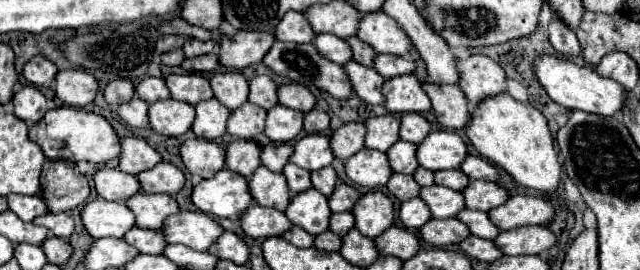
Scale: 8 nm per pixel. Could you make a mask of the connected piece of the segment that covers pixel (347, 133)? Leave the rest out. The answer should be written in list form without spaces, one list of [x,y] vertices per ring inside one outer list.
[[[345,123],[331,135],[331,149],[333,155],[339,159],[349,159],[363,147],[365,139],[365,125],[363,123]]]

